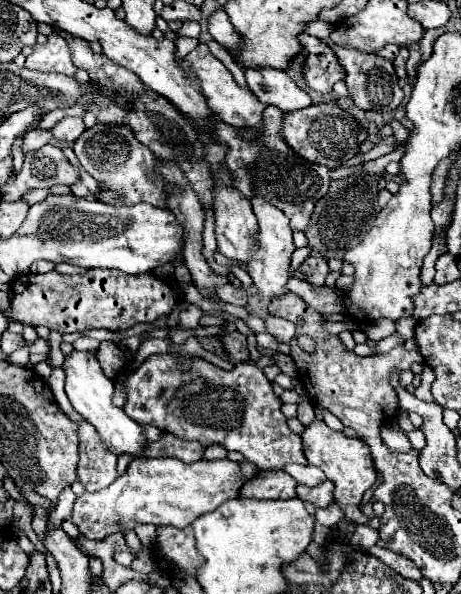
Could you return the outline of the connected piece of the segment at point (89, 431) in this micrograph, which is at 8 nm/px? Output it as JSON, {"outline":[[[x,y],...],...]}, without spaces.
{"outline":[[[79,423],[79,481],[85,483],[87,491],[99,491],[117,479],[117,455],[113,455],[101,441],[93,425]]]}

